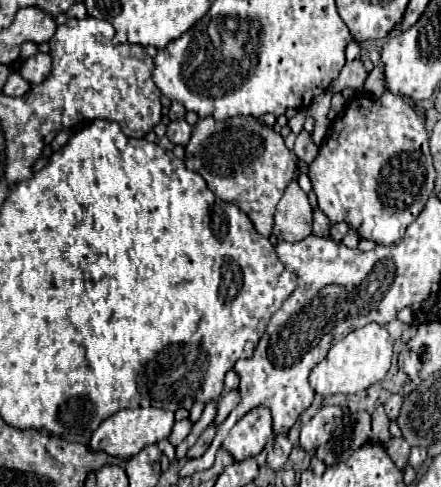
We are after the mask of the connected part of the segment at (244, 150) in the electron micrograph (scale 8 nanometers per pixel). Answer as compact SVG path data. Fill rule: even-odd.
M206 116L194 124L184 162L188 170L202 174L208 188L218 198L232 202L246 212L262 236L268 238L272 234L276 204L296 176L292 152L284 146L284 138L274 132L272 126L262 124L254 116L234 116L222 122Z

